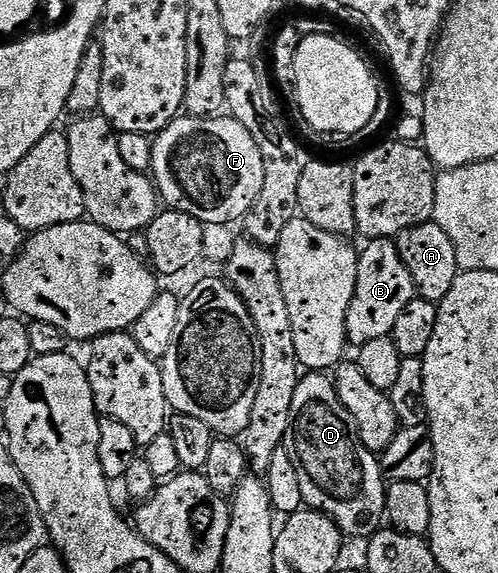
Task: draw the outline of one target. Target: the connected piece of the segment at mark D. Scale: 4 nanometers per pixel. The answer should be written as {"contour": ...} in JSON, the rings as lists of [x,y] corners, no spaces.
{"contour":[[[314,371],[302,375],[295,390],[291,444],[299,465],[299,486],[303,486],[306,509],[327,514],[346,537],[368,538],[386,523],[387,477],[381,470],[380,459],[363,446],[355,418],[343,406],[328,375]]]}

